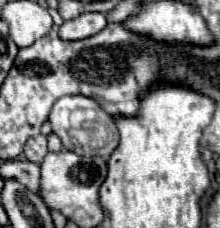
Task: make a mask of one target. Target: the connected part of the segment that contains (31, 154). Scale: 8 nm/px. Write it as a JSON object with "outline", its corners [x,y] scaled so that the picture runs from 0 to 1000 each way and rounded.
{"outline":[[[164,592],[164,601],[136,601],[109,636],[109,680],[127,706],[145,715],[191,715],[191,697],[209,689],[218,671],[218,645],[209,645],[209,601],[200,592]]]}

